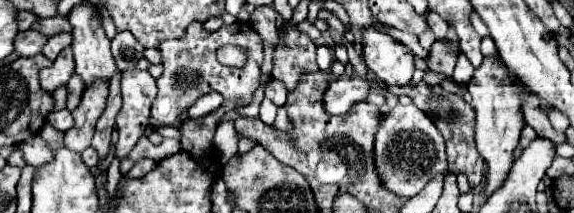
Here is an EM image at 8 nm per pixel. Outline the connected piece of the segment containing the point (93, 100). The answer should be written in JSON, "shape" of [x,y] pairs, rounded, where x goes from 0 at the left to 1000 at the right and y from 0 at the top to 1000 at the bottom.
{"shape":[[[162,376],[162,394],[148,404],[145,460],[138,498],[127,516],[131,592],[113,620],[113,676],[120,704],[145,714],[159,685],[159,648],[166,629],[166,582],[183,516],[183,479],[190,451],[190,385],[186,376]]]}

